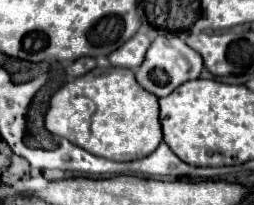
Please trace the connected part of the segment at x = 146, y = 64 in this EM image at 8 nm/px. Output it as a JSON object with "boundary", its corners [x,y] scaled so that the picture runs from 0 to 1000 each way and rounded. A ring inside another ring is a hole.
{"boundary":[[[638,161],[598,200],[559,317],[535,337],[535,395],[598,463],[654,473],[701,415],[717,415],[748,385],[780,385],[787,346],[795,346],[795,278],[764,239],[748,239],[724,200],[709,200],[693,171]]]}

